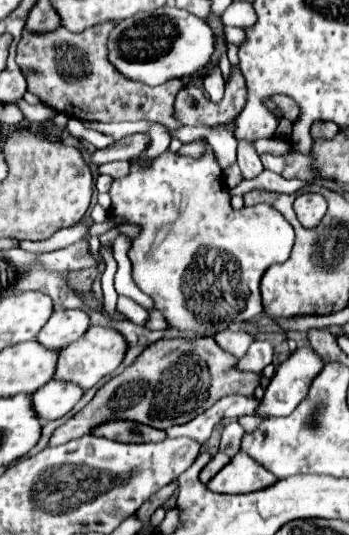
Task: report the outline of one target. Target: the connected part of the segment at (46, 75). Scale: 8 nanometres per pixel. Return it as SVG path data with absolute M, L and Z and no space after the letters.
M118 21L98 23L82 33L72 33L64 27L48 33L48 35L32 35L24 31L18 43L18 65L20 69L34 69L36 73L26 73L28 91L38 95L42 103L48 107L82 119L82 121L158 121L166 125L170 131L182 127L178 119L174 119L174 99L178 91L184 87L180 79L170 79L158 87L144 85L140 81L132 81L124 77L110 61L108 61L108 37Z

